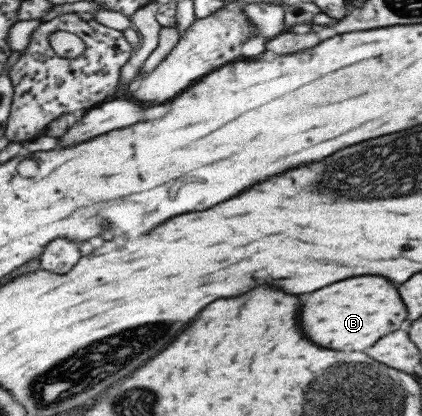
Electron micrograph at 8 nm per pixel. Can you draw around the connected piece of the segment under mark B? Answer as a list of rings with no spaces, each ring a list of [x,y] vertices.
[[[378,275],[342,279],[342,283],[300,295],[300,303],[300,327],[304,335],[312,343],[336,351],[362,351],[382,335],[396,331],[406,319],[406,309],[396,289]]]

